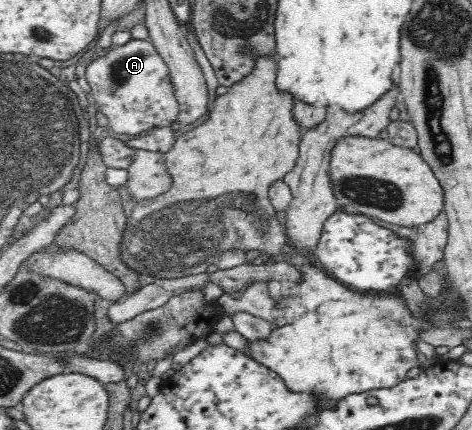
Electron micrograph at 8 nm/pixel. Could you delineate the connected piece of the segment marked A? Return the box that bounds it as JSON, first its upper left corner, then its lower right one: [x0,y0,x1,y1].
[85,37,180,137]

